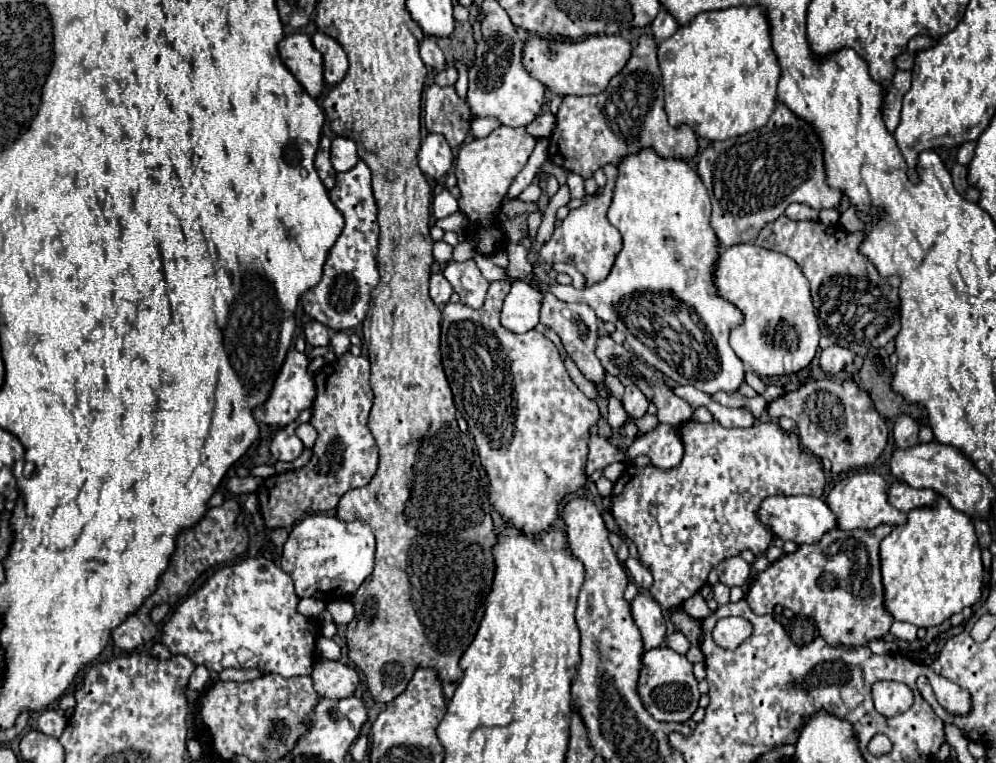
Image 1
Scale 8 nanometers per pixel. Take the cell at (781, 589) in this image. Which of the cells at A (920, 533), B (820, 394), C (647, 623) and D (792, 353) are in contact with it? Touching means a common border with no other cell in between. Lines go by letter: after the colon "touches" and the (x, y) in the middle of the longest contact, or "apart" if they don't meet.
A: touches (881, 576)
B: apart
C: apart
D: apart

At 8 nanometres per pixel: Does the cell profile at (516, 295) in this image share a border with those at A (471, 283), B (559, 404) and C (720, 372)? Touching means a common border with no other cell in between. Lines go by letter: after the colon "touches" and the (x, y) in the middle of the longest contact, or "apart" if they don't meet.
A: apart
B: touches (502, 324)
C: touches (530, 284)

